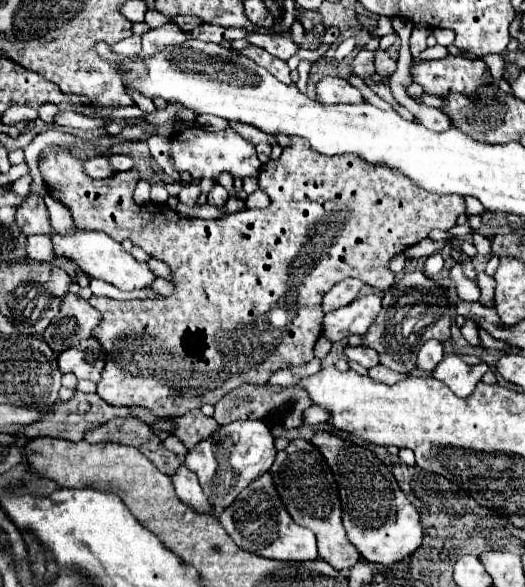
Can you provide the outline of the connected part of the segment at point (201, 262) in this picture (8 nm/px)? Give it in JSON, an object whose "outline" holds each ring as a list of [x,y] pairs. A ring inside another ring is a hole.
{"outline":[[[290,136],[292,144],[284,148],[278,160],[270,160],[268,164],[264,164],[260,168],[258,174],[260,189],[265,191],[270,198],[270,206],[264,210],[242,210],[236,214],[224,214],[222,218],[216,220],[204,220],[204,218],[192,218],[192,216],[180,216],[176,210],[172,210],[168,204],[136,204],[134,202],[134,186],[140,180],[140,174],[136,168],[132,168],[130,172],[124,172],[124,178],[106,178],[106,180],[92,180],[84,174],[84,162],[70,156],[66,150],[62,152],[62,148],[52,148],[48,150],[48,158],[52,162],[44,162],[40,164],[46,188],[50,192],[52,198],[60,200],[74,216],[74,224],[78,228],[86,228],[86,230],[102,230],[108,236],[112,236],[114,240],[126,240],[130,238],[134,246],[142,248],[148,256],[162,260],[170,272],[172,272],[172,284],[176,286],[176,292],[172,292],[170,296],[156,296],[156,298],[144,298],[144,300],[112,300],[112,298],[104,298],[104,296],[92,296],[88,302],[92,304],[92,308],[96,308],[102,314],[102,320],[98,322],[98,326],[94,328],[92,338],[96,338],[104,352],[106,352],[106,368],[102,370],[102,380],[98,382],[98,390],[96,394],[110,406],[142,406],[146,410],[150,410],[156,418],[164,420],[164,418],[172,418],[172,416],[184,416],[186,412],[198,410],[204,404],[216,404],[220,398],[224,398],[230,390],[238,388],[240,384],[266,384],[270,380],[270,376],[284,368],[284,366],[304,366],[308,362],[314,360],[314,344],[320,338],[322,332],[322,296],[336,286],[340,280],[344,278],[358,278],[368,286],[380,288],[380,290],[388,290],[394,284],[394,274],[388,268],[388,262],[392,256],[404,252],[406,248],[414,246],[416,242],[424,240],[434,228],[438,230],[450,230],[456,224],[456,218],[460,214],[464,214],[464,198],[462,196],[454,196],[454,194],[434,194],[434,192],[426,192],[424,188],[414,186],[412,180],[406,180],[406,176],[402,176],[400,172],[394,172],[392,168],[378,168],[378,164],[366,164],[366,160],[358,160],[356,156],[326,156],[320,154],[318,150],[314,150],[310,144],[306,144],[306,140],[298,140],[298,136]]]}

